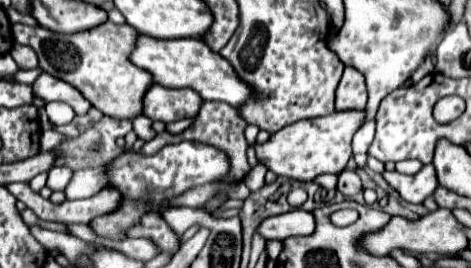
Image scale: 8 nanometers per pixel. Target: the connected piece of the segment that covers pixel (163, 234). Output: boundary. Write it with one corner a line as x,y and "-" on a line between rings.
147,213
147,217
143,217
141,223
129,231
129,237
149,237
163,251
177,251
179,249
179,243
177,243
179,237
169,229
165,219
155,213

